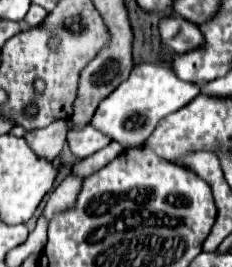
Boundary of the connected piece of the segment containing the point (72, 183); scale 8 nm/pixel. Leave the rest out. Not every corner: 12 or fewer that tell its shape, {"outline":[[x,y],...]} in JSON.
{"outline":[[67,178],[51,192],[47,220],[75,206],[83,180]]}

